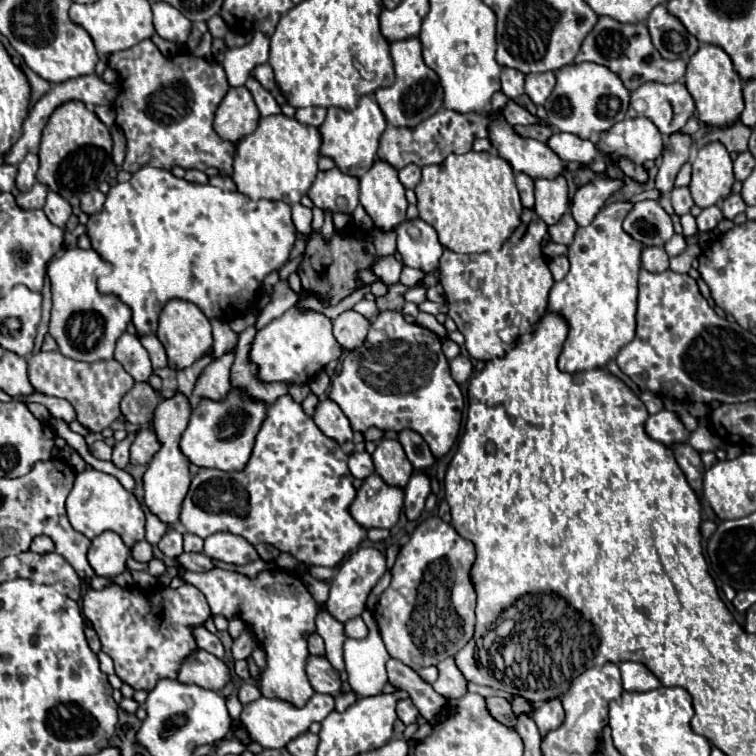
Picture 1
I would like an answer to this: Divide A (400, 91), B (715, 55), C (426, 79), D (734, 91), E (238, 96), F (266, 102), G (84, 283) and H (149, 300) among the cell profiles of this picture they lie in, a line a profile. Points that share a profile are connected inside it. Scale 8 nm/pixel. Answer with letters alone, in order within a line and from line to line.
A C
B D
E
F
G
H

